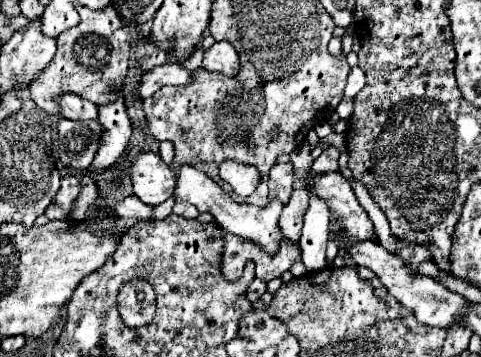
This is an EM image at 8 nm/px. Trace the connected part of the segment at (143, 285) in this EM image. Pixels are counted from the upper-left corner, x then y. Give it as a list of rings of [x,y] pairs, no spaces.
[[[134,278],[122,286],[118,296],[118,310],[126,326],[146,326],[154,318],[154,290],[152,286],[142,280]]]

